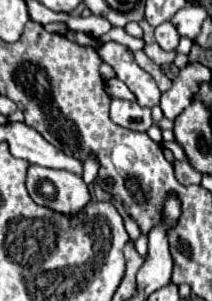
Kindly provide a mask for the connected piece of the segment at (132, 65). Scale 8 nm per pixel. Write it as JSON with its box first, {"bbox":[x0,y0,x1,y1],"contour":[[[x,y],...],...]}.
{"bbox":[99,42,161,108],"contour":[[[107,42],[99,48],[99,54],[103,62],[107,62],[121,82],[127,84],[127,88],[137,96],[137,102],[141,106],[153,108],[161,100],[161,90],[157,88],[151,74],[147,74],[133,58],[133,52],[117,42]]]}

